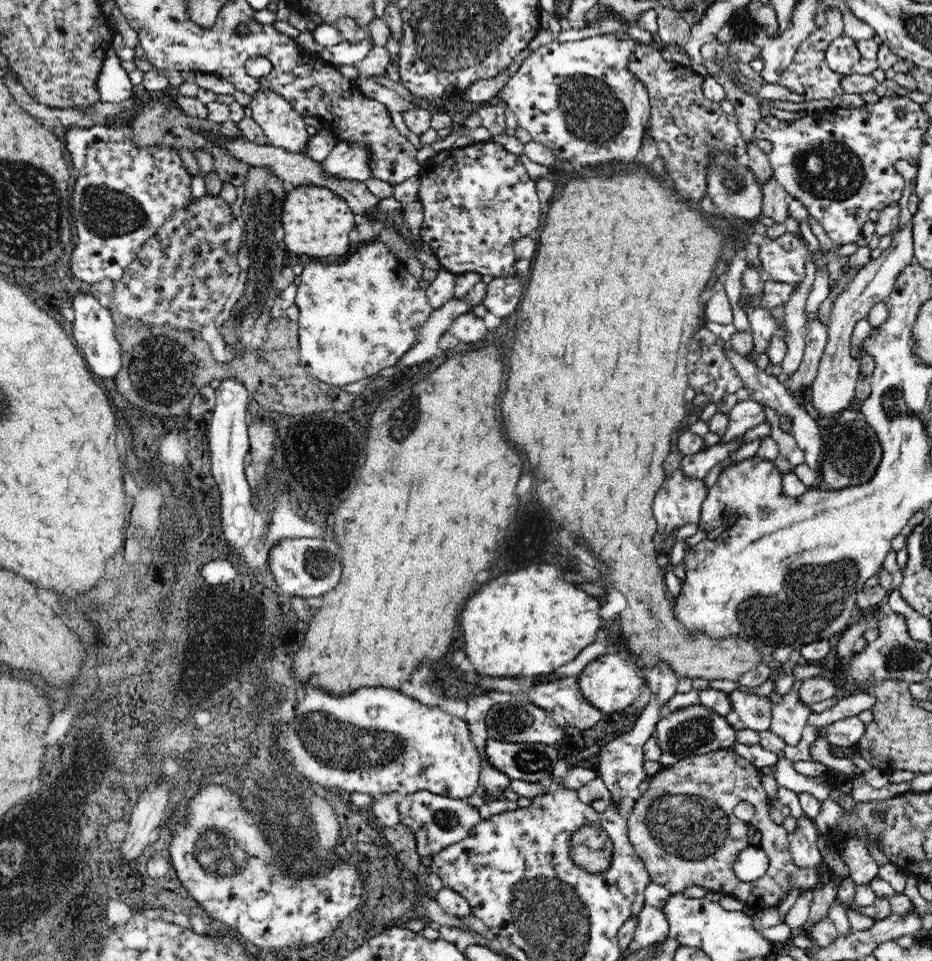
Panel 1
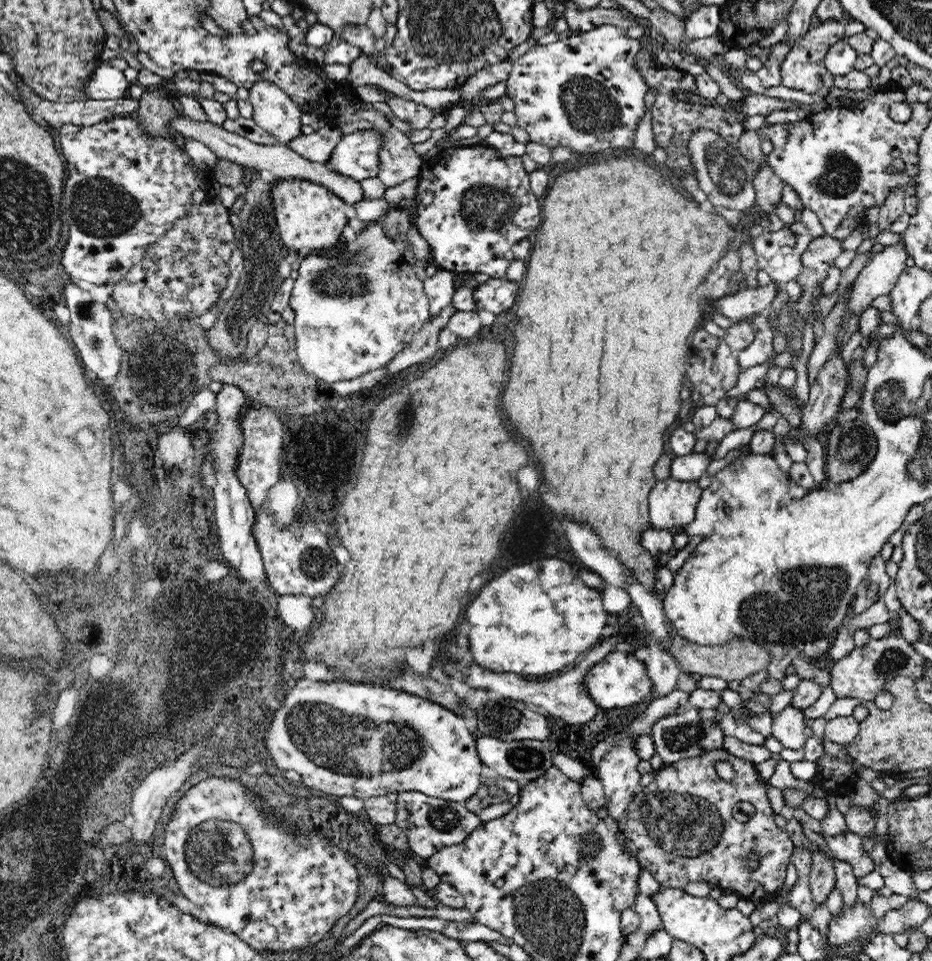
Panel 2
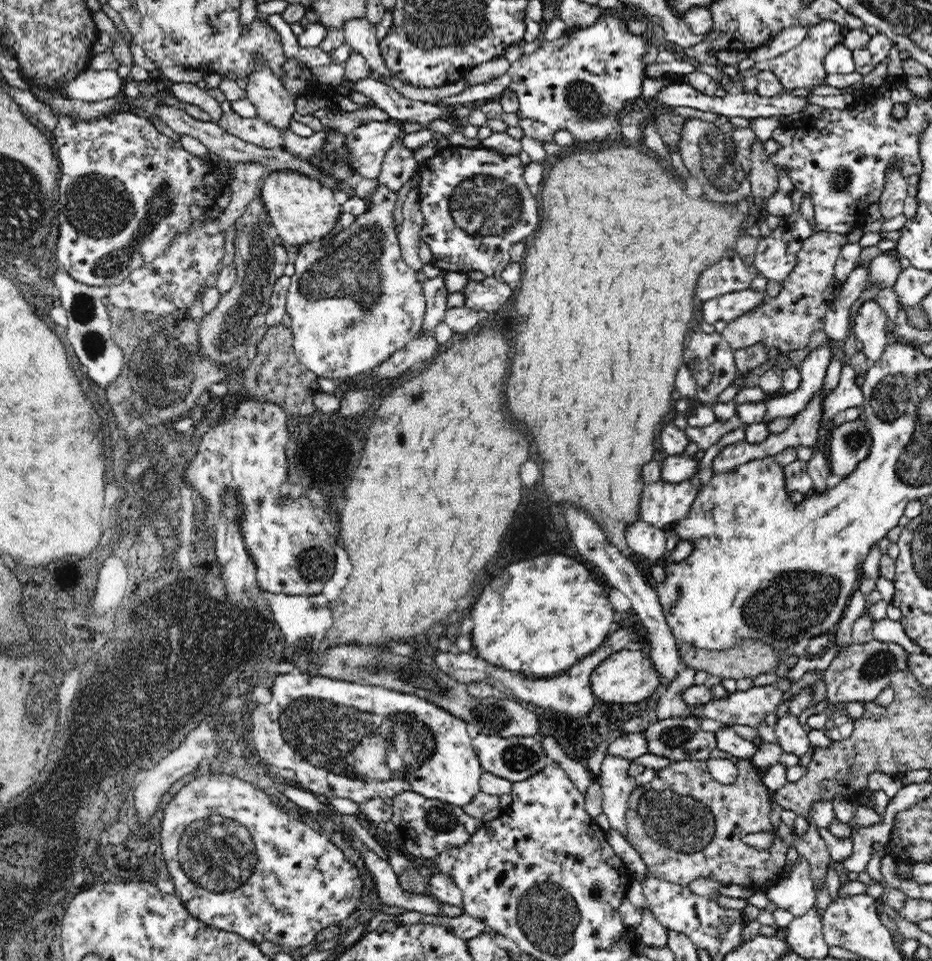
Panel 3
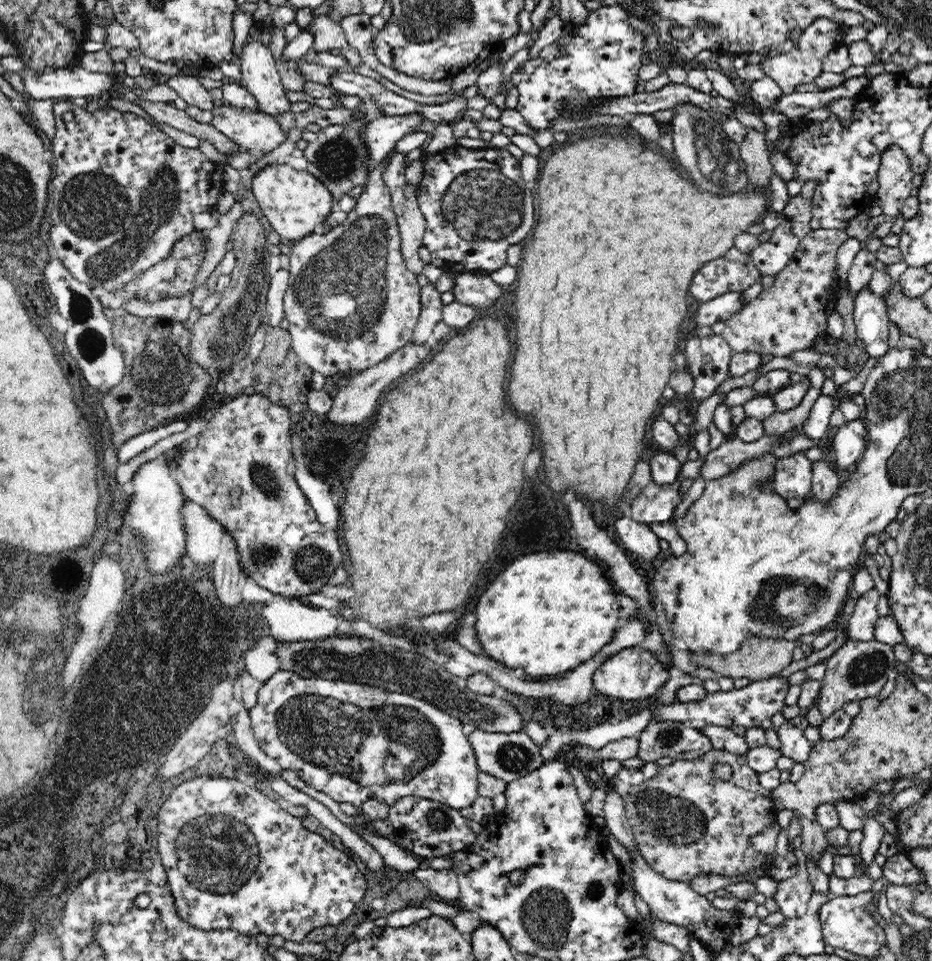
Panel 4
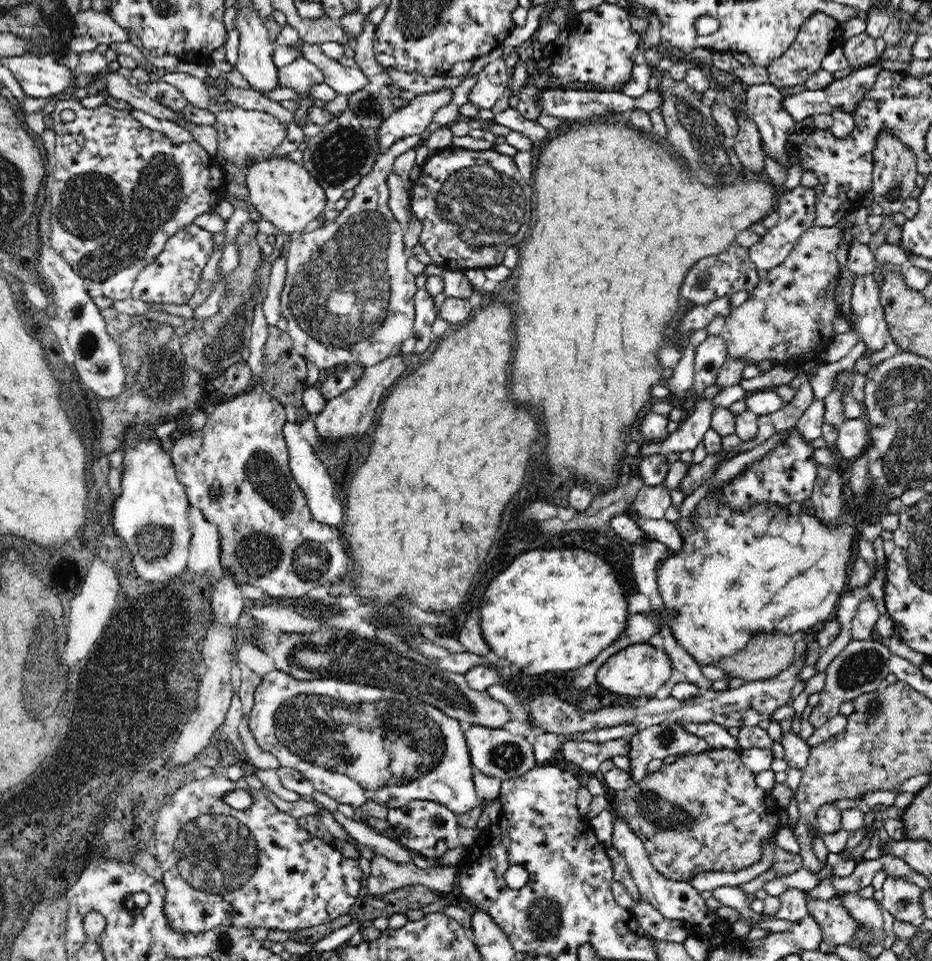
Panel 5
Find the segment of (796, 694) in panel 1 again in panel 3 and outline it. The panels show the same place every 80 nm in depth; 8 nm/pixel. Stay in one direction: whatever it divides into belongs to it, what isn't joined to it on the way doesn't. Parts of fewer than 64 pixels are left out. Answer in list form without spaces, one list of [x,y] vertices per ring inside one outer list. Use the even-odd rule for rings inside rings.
[[[787,712],[776,720],[773,731],[783,752],[795,754],[799,758],[808,752],[808,748],[810,748],[808,728],[798,723],[798,716],[792,716]]]

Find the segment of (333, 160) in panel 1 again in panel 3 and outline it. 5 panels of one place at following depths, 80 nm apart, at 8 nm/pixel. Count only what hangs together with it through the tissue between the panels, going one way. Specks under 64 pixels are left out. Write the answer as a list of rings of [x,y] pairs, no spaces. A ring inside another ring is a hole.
[[[389,119],[386,122],[368,122],[360,128],[356,128],[350,135],[346,136],[346,147],[350,151],[350,167],[356,171],[357,178],[377,178],[381,171],[381,163],[384,160],[384,154],[389,146],[399,137],[403,136],[400,131],[399,122],[396,119]]]

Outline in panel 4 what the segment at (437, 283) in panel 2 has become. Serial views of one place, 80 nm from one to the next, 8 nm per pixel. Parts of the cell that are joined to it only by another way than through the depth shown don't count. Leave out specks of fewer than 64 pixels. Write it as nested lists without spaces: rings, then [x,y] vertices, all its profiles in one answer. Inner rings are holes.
[[[432,283],[421,288],[420,302],[422,302],[422,313],[411,340],[414,345],[426,345],[428,342],[433,342],[434,326],[443,320],[444,304],[440,293],[436,291]]]

